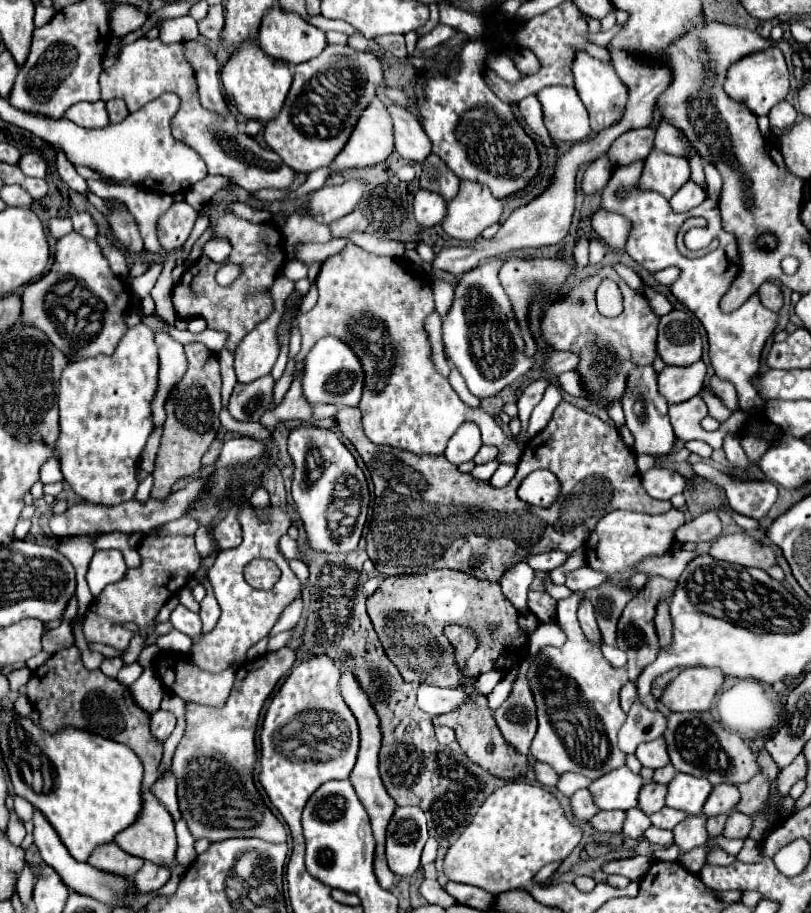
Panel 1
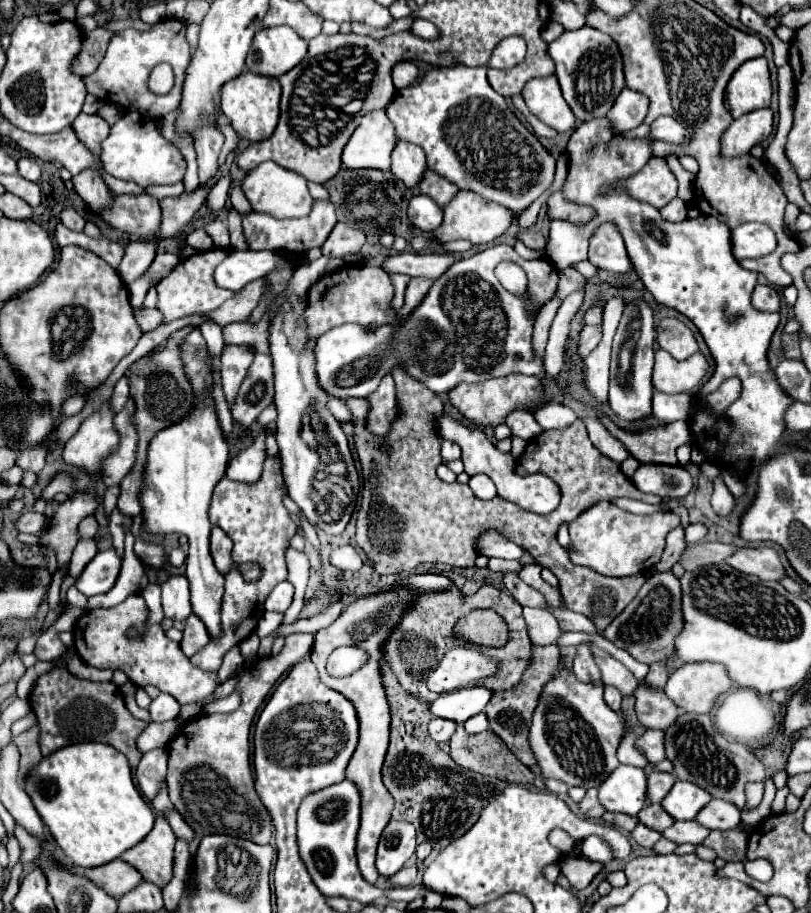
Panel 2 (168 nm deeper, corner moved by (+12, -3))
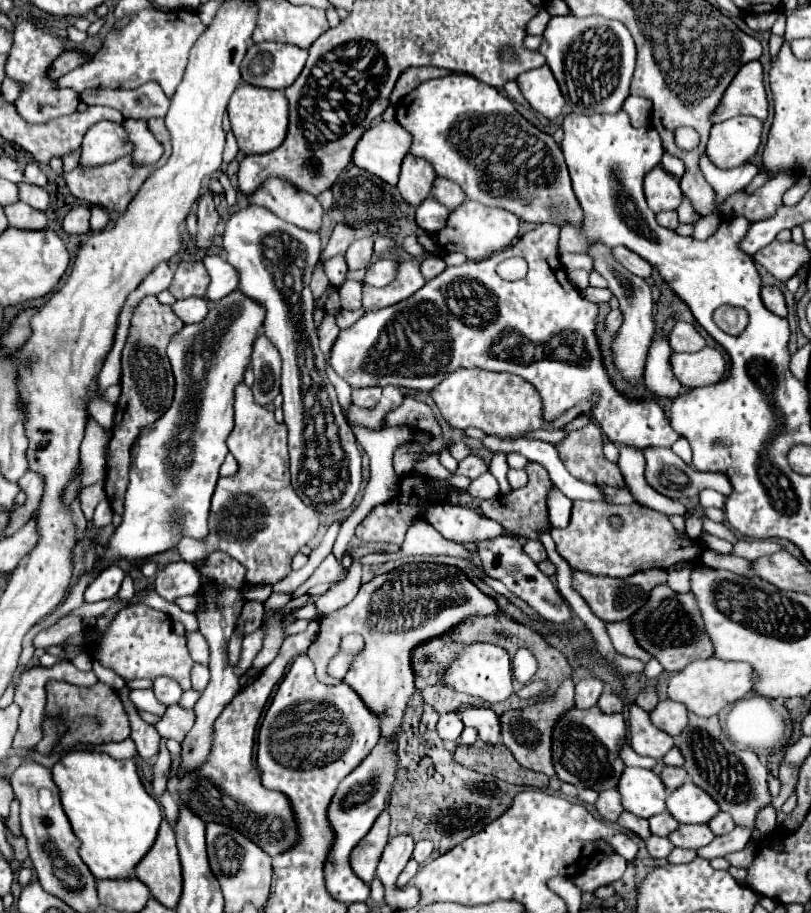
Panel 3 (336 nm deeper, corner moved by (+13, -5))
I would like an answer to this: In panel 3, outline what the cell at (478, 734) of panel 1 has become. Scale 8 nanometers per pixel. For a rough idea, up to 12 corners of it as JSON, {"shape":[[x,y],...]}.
{"shape":[[462,744],[458,764],[510,784],[546,788],[542,772],[520,766],[504,744]]}

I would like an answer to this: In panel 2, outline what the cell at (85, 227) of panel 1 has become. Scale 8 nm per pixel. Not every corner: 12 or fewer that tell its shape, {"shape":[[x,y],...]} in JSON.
{"shape":[[73,208],[61,212],[61,222],[75,232],[83,232],[85,218]]}

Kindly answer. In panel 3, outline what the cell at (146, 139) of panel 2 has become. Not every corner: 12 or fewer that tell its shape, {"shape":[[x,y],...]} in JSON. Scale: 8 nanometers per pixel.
{"shape":[[124,120],[136,164],[156,164],[164,152],[146,120]]}

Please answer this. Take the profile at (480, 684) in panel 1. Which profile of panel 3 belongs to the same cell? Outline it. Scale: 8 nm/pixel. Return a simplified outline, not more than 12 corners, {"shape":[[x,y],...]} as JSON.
{"shape":[[462,708],[460,718],[480,740],[500,742],[500,718],[490,708]]}

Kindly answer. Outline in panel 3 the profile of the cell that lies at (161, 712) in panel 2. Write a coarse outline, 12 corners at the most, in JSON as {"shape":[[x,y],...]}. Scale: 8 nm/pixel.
{"shape":[[174,678],[154,680],[154,694],[164,704],[178,704],[182,688]]}

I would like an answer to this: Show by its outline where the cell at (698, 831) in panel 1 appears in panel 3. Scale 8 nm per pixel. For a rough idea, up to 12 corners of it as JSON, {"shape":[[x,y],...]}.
{"shape":[[682,824],[668,838],[678,848],[714,840],[706,824]]}

